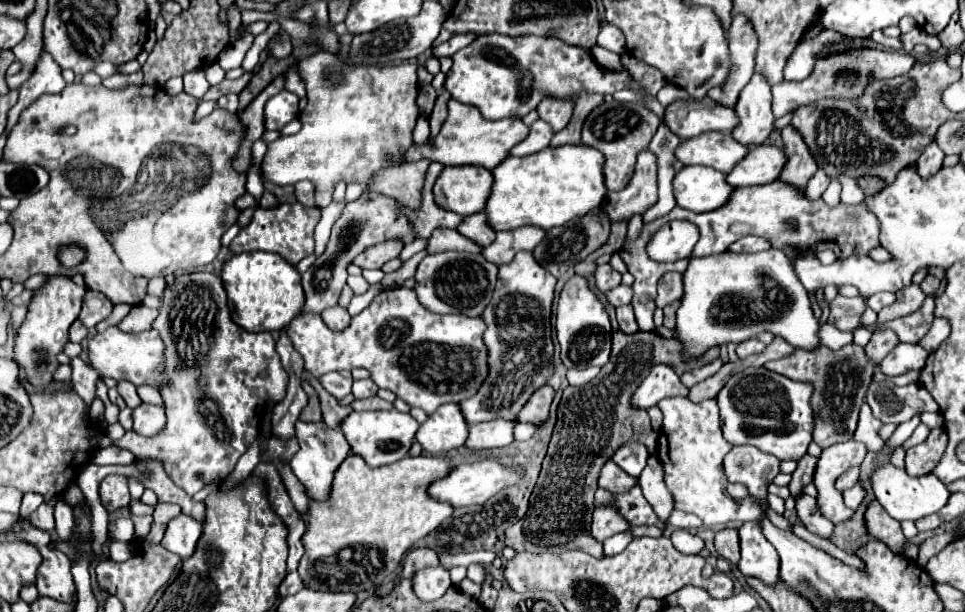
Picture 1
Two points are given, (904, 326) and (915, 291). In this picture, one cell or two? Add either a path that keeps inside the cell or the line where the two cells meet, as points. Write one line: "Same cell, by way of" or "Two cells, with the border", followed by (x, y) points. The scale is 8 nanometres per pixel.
Two cells, with the border (877, 329), (878, 326), (884, 325), (886, 322), (899, 317), (906, 317), (918, 311), (921, 305), (923, 305), (926, 296)

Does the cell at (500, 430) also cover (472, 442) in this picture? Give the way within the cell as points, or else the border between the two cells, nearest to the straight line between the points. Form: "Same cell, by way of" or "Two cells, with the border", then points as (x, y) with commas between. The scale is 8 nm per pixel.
Same cell, by way of (486, 436)

